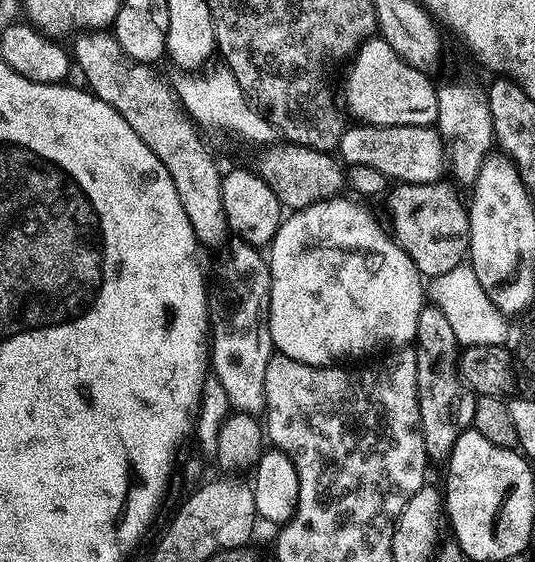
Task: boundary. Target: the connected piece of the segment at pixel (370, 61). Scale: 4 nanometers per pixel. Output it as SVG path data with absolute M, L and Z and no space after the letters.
M382 38L366 40L350 61L347 104L356 121L377 127L432 127L439 118L439 94L428 73L409 66Z

